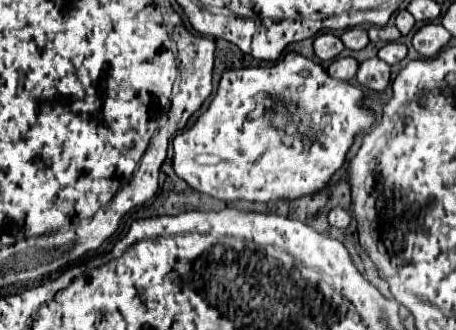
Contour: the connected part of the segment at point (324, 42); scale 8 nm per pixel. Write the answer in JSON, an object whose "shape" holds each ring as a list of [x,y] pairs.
{"shape":[[[320,34],[314,38],[314,52],[320,60],[334,60],[344,50],[344,44],[334,34]]]}

